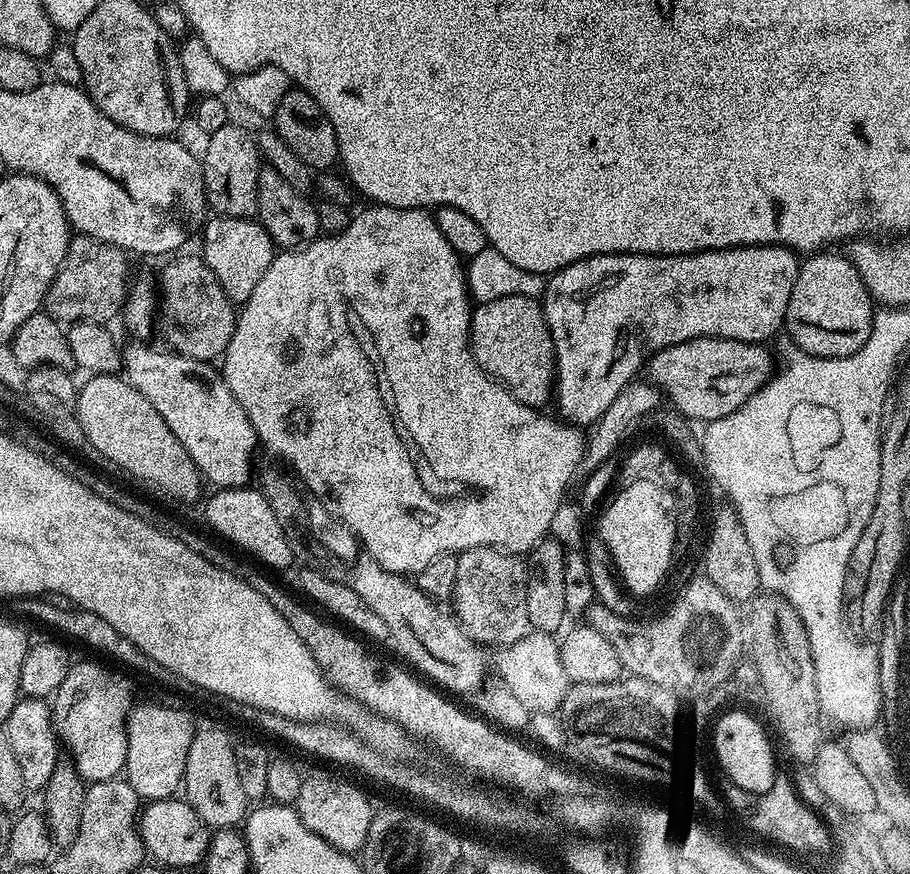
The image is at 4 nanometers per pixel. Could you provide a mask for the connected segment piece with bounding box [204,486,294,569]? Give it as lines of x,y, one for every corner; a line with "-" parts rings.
259,487
222,488
213,493
204,508
204,516
218,535
225,536
230,543
237,544
244,552
249,552
254,559
261,560
265,569
284,568
288,563
293,563
290,542
286,542
282,525
279,524
278,518
274,518
270,511
270,502
266,502

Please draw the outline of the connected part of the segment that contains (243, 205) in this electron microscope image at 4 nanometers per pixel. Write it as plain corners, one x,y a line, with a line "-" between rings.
236,122
214,130
207,137
208,145
202,152
204,192
208,196
208,208
222,216
251,217
256,212
258,178
262,169
262,157
254,136

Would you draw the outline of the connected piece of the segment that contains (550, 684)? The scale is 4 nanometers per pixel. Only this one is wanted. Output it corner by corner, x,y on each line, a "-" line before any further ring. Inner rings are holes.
532,630
520,641
501,647
495,654
495,675
524,707
536,714
552,714
559,709
568,693
570,681
566,678
566,670
562,670
562,654
555,635

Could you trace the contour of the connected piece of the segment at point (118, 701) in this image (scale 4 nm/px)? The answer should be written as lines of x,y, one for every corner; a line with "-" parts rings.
73,663
51,697
50,707
59,743
68,747
67,755
85,782
115,780
123,773
128,745
126,725
134,699
122,681
115,680
100,664

